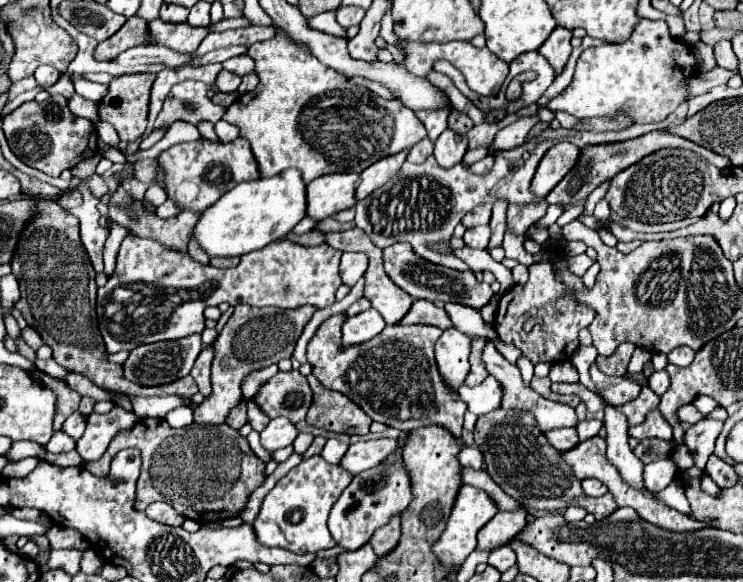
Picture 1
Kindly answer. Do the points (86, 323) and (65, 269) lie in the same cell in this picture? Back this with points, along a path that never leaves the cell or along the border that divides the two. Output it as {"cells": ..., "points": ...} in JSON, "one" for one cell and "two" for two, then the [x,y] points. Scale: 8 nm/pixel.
{"cells":"one","points":[[74,309]]}

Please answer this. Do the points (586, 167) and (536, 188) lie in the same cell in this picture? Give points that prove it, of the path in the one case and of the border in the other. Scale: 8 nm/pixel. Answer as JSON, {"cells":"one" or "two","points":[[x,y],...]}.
{"cells":"two","points":[[545,200],[548,193],[560,183],[568,174],[568,171],[577,163],[580,148]]}

